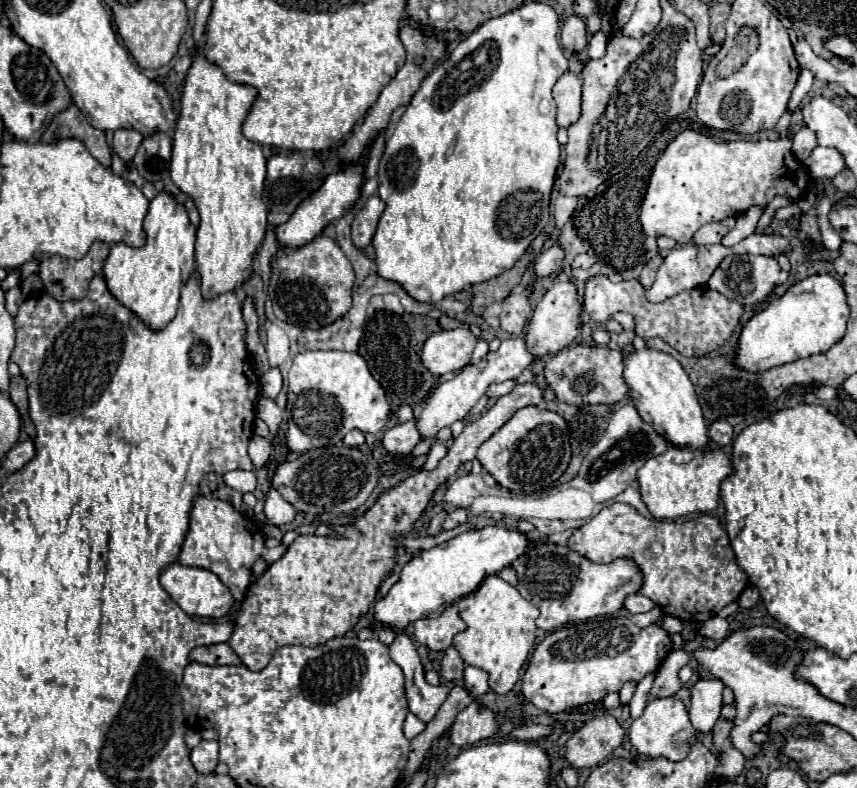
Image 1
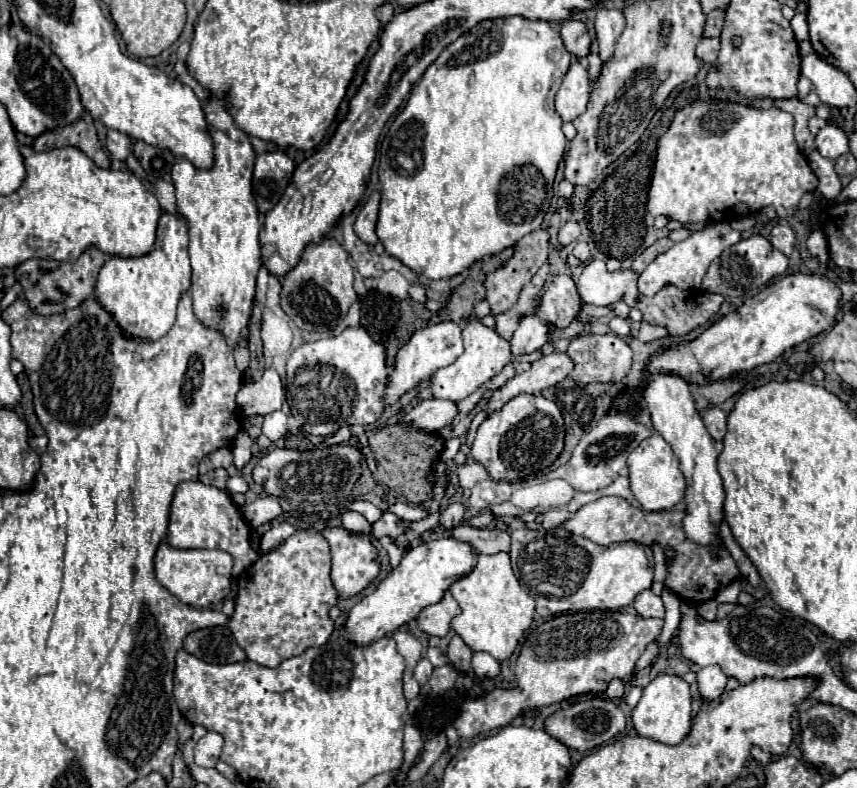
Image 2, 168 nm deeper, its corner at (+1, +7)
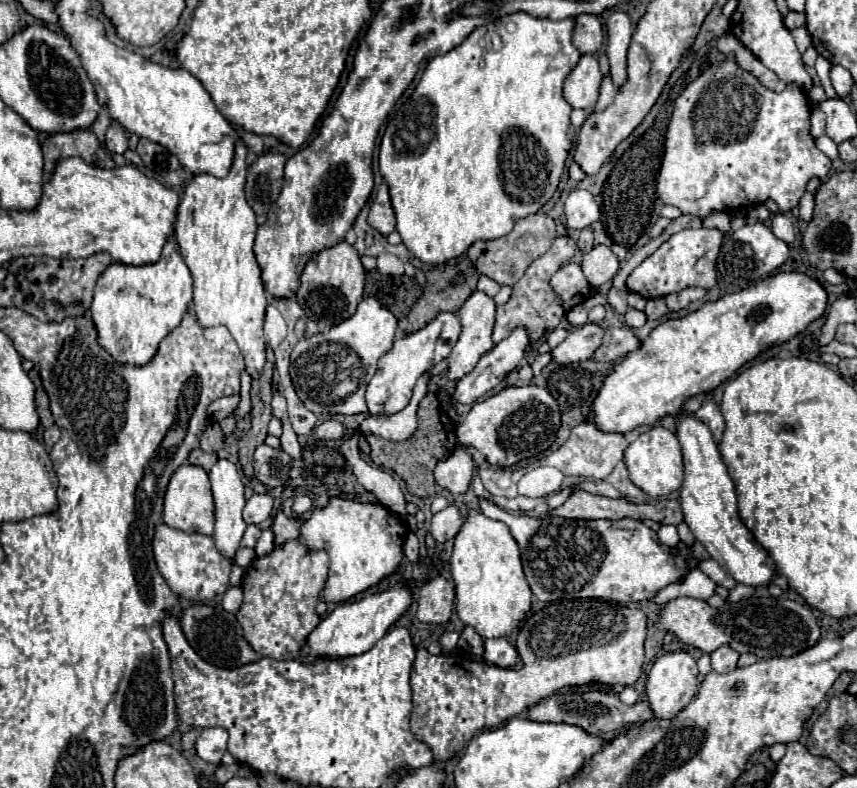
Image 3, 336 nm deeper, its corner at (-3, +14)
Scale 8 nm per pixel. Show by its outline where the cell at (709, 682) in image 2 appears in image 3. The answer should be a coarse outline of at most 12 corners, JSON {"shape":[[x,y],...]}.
{"shape":[[728,646],[712,652],[712,670],[728,674],[740,654]]}

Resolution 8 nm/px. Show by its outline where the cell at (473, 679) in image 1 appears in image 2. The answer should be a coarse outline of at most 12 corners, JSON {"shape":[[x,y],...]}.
{"shape":[[474,653],[478,677],[498,677],[500,663],[488,653]]}

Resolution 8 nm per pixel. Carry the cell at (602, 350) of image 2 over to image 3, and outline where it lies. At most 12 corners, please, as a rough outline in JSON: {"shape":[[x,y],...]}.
{"shape":[[608,328],[596,362],[622,362],[640,346],[630,328]]}

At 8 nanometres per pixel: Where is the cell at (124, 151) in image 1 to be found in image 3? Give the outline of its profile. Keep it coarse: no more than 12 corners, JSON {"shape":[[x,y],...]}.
{"shape":[[118,126],[106,132],[106,148],[112,154],[128,150],[126,132]]}

